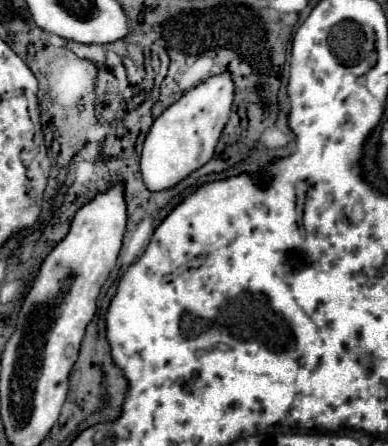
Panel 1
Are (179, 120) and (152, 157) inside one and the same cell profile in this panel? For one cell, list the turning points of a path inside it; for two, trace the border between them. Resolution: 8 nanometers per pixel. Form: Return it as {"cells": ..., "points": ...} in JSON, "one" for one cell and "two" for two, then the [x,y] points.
{"cells":"one","points":[[172,141]]}

